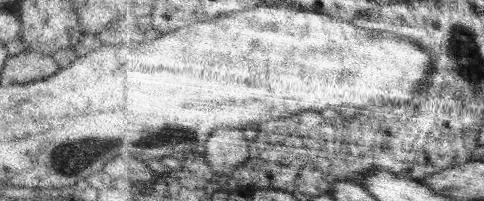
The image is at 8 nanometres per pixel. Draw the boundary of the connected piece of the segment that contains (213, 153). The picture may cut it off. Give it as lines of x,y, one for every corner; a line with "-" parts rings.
228,128
214,133
204,150
211,167
224,181
251,157
252,145
243,130

